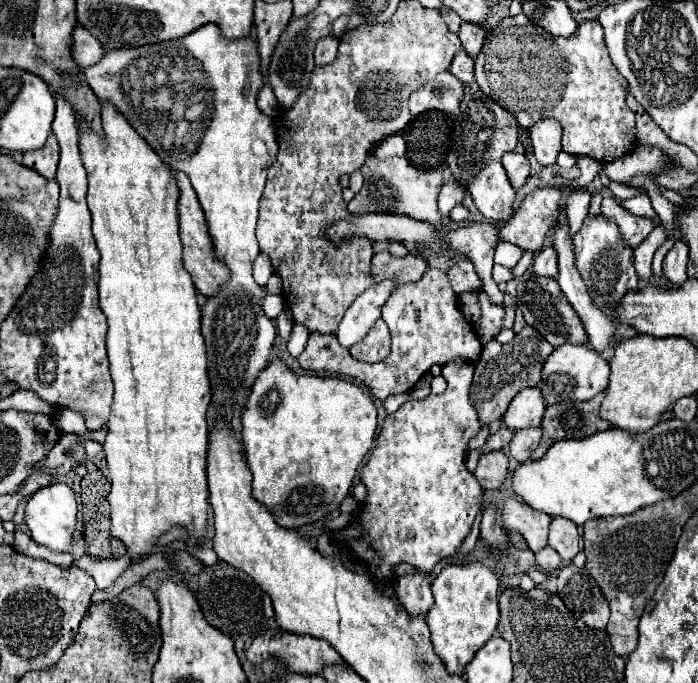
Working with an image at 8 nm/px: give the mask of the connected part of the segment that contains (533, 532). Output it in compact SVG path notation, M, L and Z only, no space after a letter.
M516 498L506 500L502 516L504 516L506 530L520 532L532 552L538 552L548 544L548 528L550 528L552 516L536 512L524 502L518 502Z

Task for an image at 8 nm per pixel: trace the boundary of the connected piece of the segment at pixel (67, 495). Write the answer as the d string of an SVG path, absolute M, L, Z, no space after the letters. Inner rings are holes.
M50 484L36 490L26 502L24 522L36 544L48 546L58 552L70 552L68 548L72 544L72 532L76 528L76 500L72 488L68 484Z

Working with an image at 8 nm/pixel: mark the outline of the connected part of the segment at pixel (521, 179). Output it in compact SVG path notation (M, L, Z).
M508 152L502 156L502 164L508 172L508 180L514 188L522 188L530 176L530 164L524 154L518 152Z

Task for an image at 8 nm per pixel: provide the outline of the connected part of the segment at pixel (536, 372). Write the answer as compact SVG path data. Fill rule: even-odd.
M524 326L520 334L514 336L510 344L486 344L480 356L480 362L476 364L474 380L472 380L472 406L478 412L480 426L488 426L494 420L500 420L512 402L512 398L524 390L538 386L540 382L540 370L546 362L546 358L552 354L554 346L548 344L532 326Z

